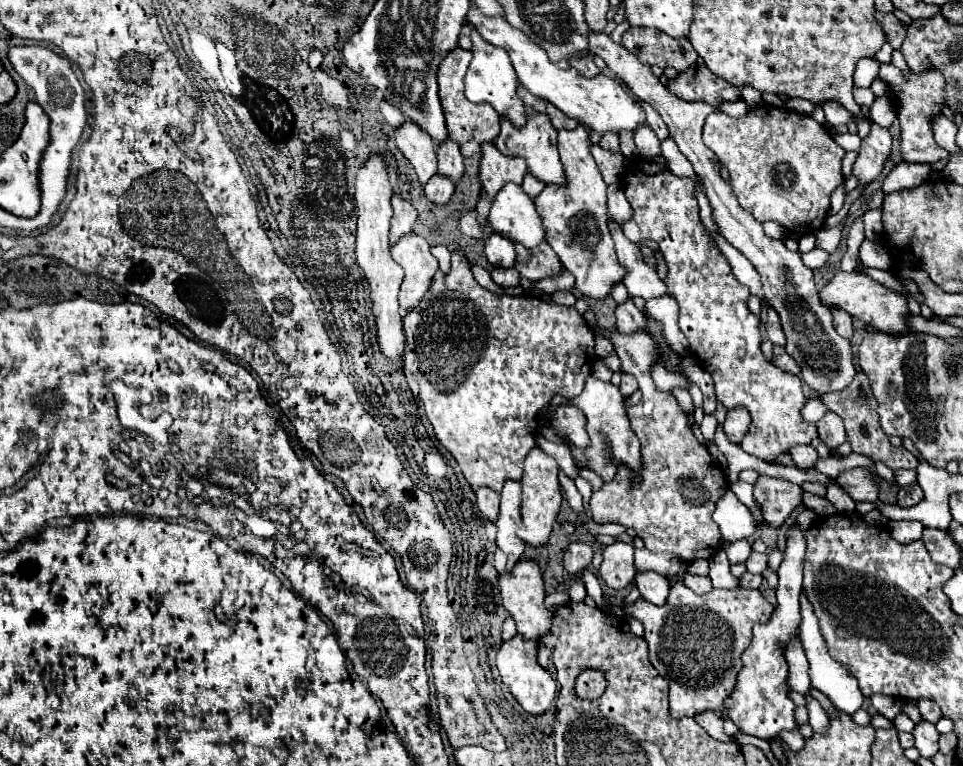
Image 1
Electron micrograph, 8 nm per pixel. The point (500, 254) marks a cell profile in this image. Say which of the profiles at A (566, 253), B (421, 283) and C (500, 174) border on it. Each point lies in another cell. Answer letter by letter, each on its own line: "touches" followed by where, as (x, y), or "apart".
A: apart
B: apart
C: apart

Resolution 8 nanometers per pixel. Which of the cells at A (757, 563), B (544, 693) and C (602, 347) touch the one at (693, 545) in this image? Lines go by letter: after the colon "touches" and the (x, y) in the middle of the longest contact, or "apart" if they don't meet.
A: apart
B: apart
C: touches (612, 344)

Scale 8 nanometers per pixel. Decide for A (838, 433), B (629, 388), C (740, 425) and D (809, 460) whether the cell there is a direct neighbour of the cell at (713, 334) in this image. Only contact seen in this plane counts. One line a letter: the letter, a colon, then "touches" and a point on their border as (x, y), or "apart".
A: touches (816, 431)
B: apart
C: touches (750, 419)
D: touches (797, 445)

